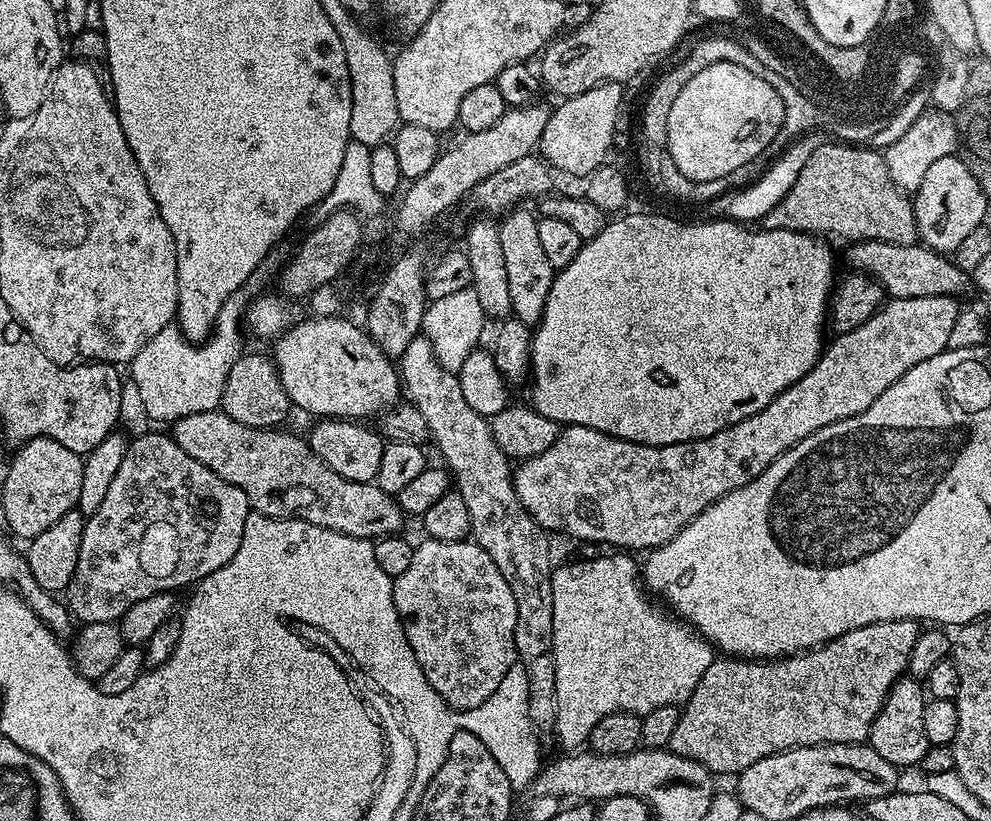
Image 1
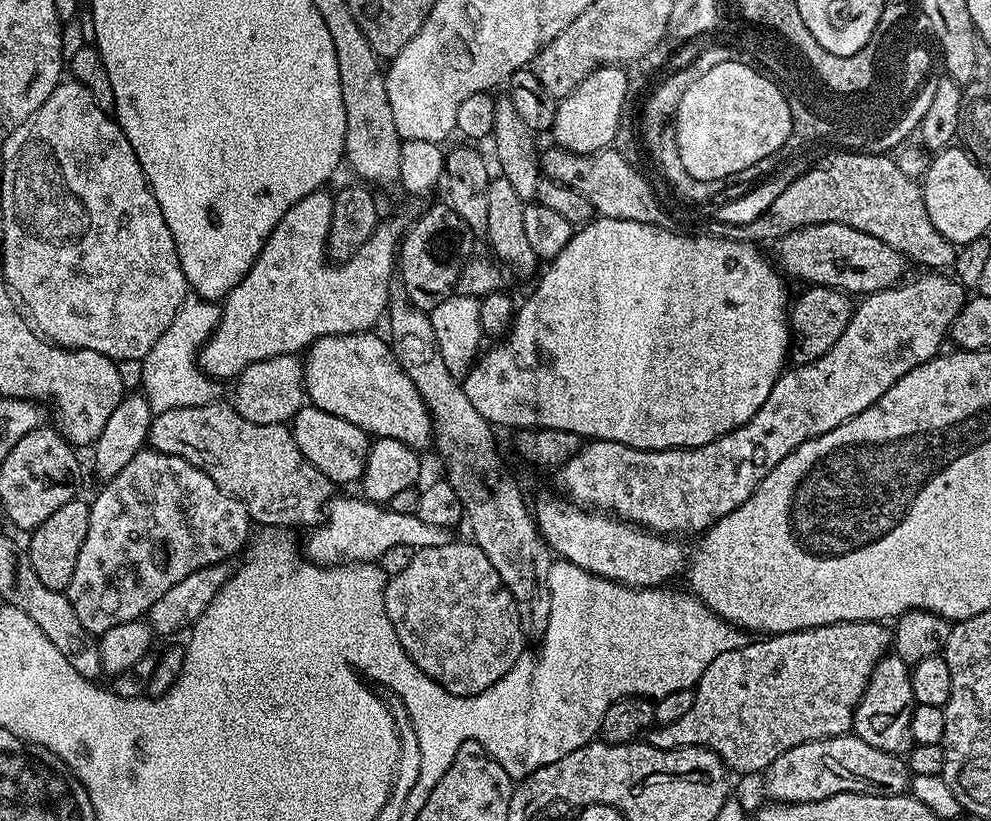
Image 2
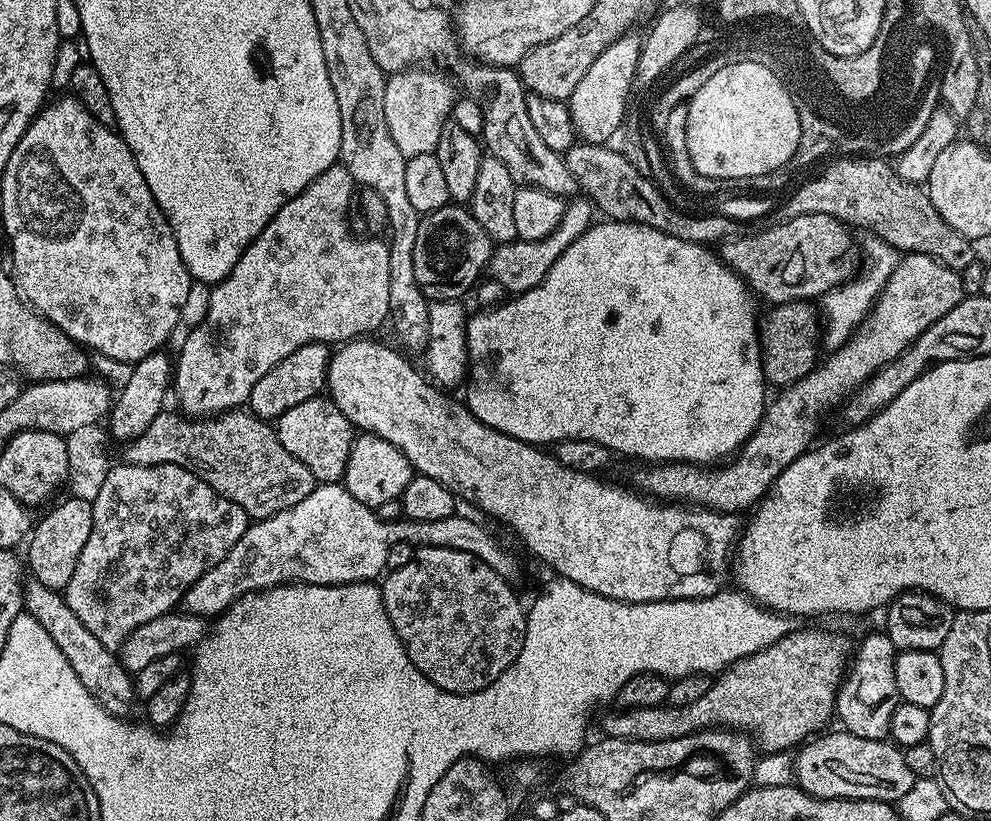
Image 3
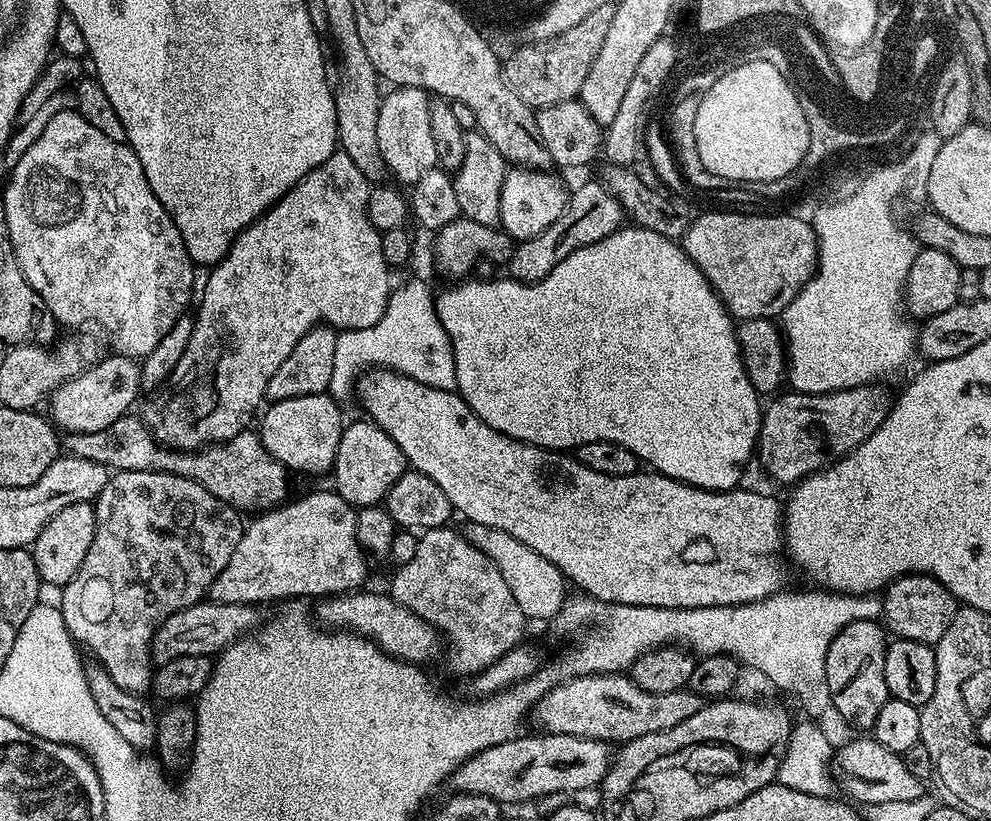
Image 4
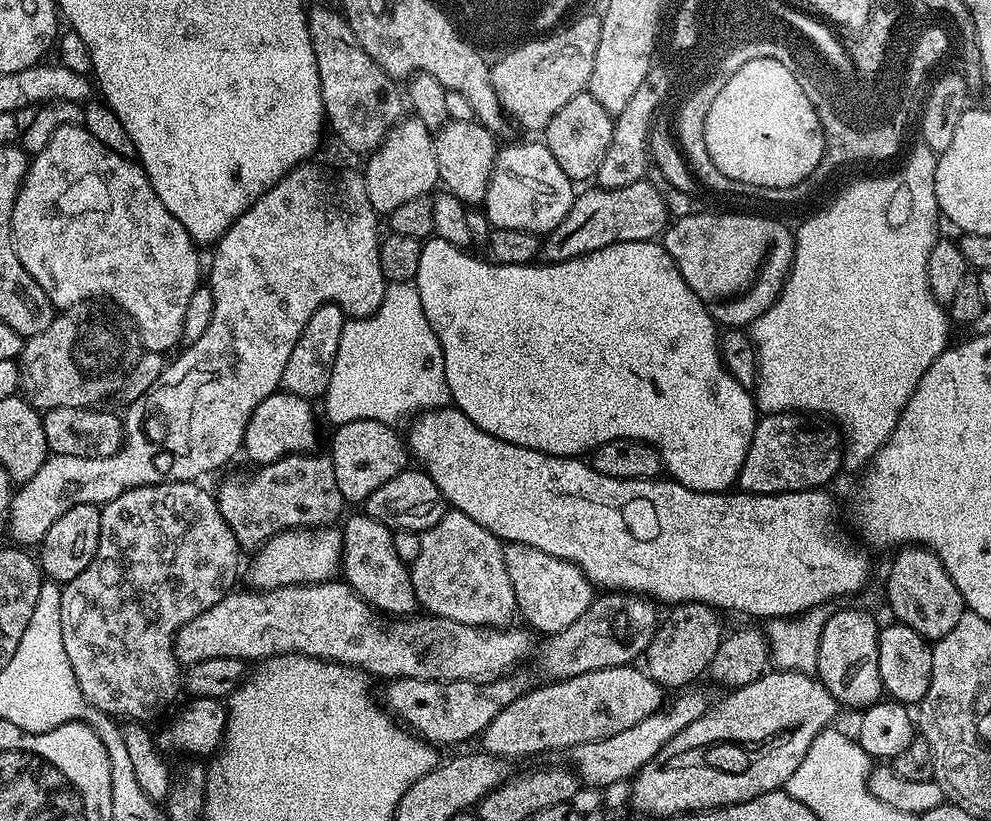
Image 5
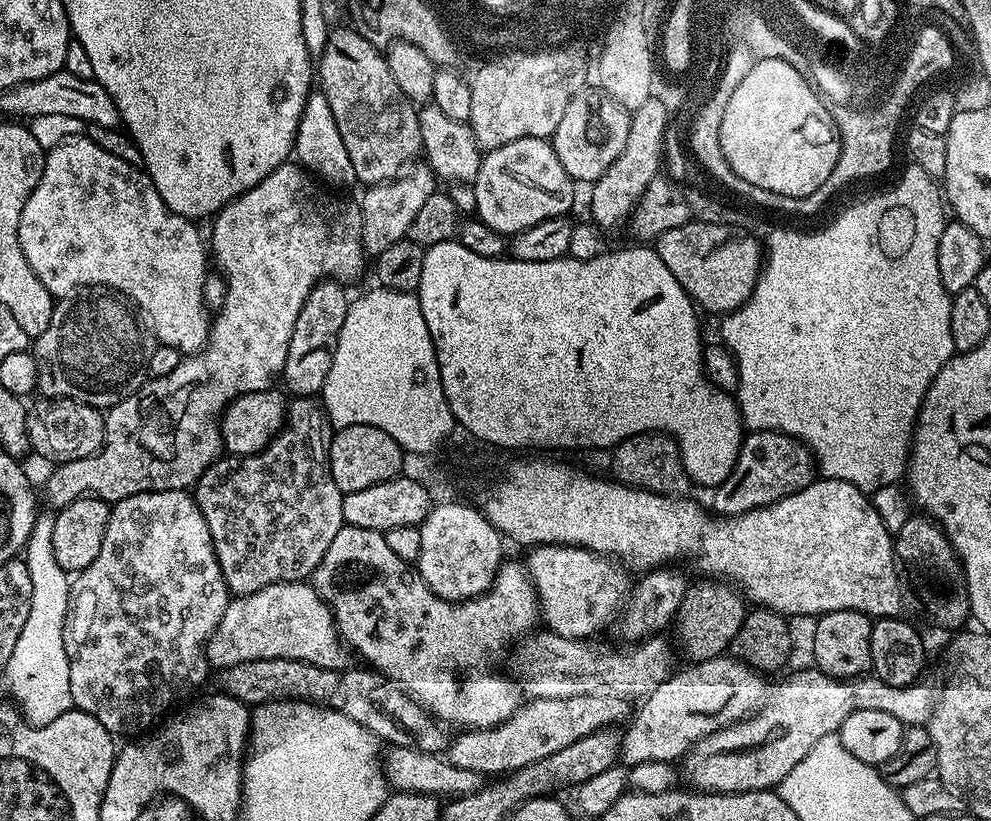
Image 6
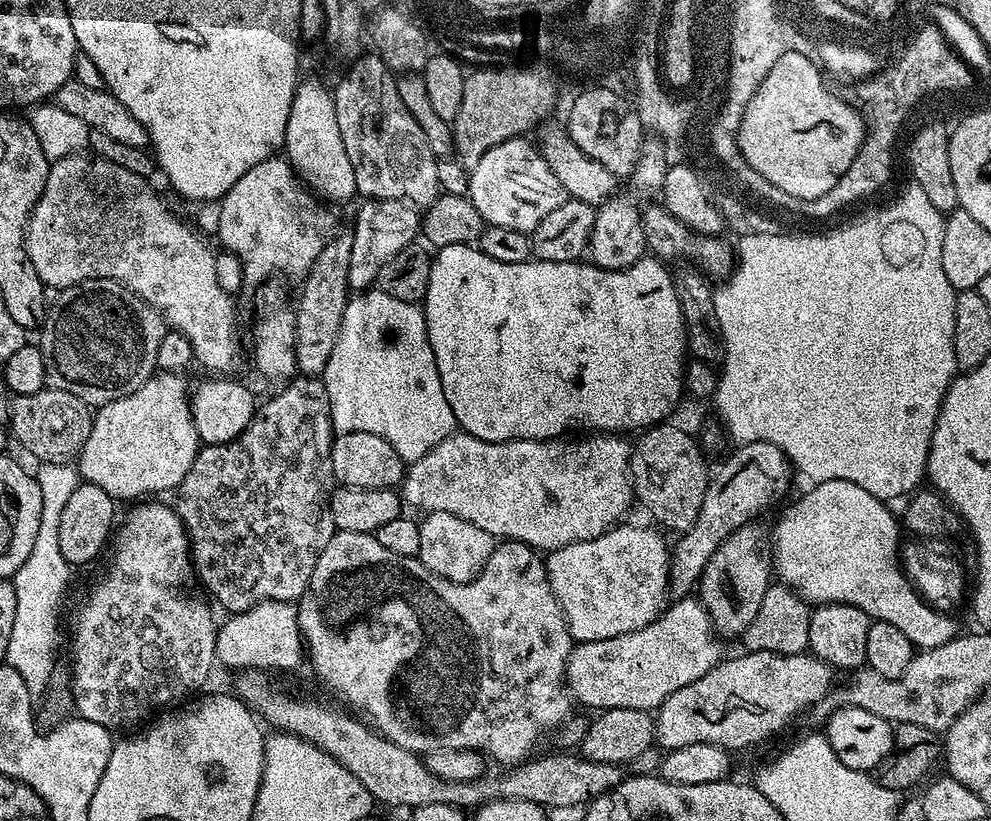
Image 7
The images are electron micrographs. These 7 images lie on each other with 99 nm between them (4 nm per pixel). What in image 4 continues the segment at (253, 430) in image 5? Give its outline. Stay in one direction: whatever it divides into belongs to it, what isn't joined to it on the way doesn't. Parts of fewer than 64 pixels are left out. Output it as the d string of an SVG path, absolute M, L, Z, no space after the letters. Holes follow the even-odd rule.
M322 392L269 403L263 409L264 417L263 412L259 417L258 435L262 446L293 473L309 472L312 476L331 473L346 423L340 408L331 395Z

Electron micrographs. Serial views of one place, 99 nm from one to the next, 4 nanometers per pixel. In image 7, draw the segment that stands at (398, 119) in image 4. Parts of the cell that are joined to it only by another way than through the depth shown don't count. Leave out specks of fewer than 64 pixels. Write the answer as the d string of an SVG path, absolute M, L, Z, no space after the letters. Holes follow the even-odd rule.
M365 199L364 205L356 212L356 225L350 228L354 238L354 246L350 254L350 270L348 271L348 286L352 290L368 290L375 285L378 270L398 254L406 245L413 243L420 232L421 213L406 200L370 200Z

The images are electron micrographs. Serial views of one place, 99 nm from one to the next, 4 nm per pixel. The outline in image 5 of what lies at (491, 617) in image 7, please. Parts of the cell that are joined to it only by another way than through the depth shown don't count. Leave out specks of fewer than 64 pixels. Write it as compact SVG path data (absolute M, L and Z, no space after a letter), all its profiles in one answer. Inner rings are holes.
M357 514L346 520L342 524L340 555L343 583L354 589L369 606L376 609L377 613L389 612L389 617L392 618L404 618L415 613L418 605L412 585L412 574L409 565L404 564L394 550L392 529L363 514Z

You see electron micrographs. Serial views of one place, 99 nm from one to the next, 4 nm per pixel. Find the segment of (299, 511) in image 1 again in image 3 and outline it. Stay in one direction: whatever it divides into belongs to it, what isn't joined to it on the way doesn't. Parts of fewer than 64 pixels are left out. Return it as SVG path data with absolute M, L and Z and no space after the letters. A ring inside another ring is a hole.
M241 409L201 418L178 414L171 410L160 412L138 438L123 447L123 461L132 465L178 465L190 469L216 493L242 506L253 521L298 506L302 498L316 489L318 482L314 474L278 442L275 427L269 421Z

